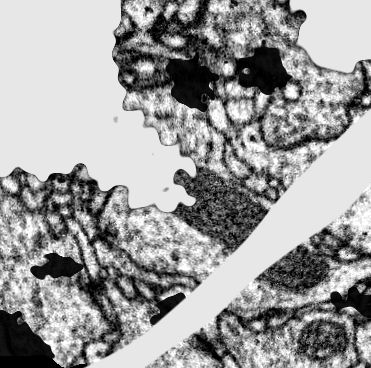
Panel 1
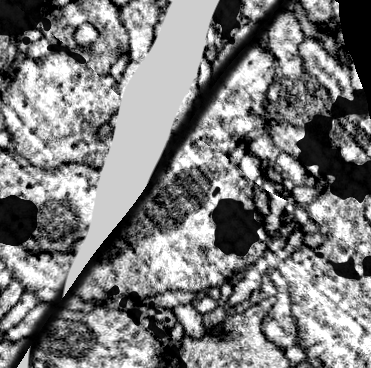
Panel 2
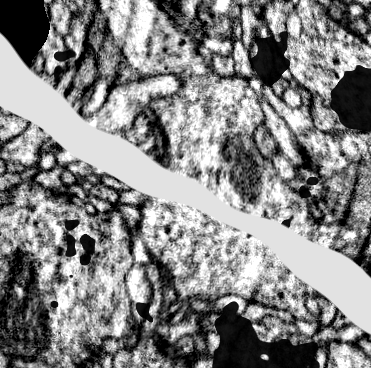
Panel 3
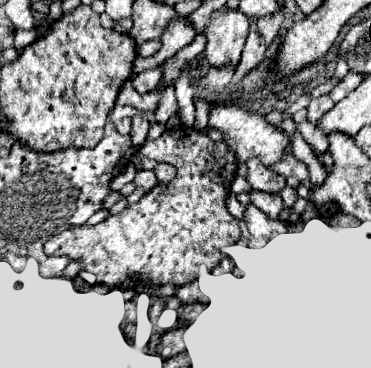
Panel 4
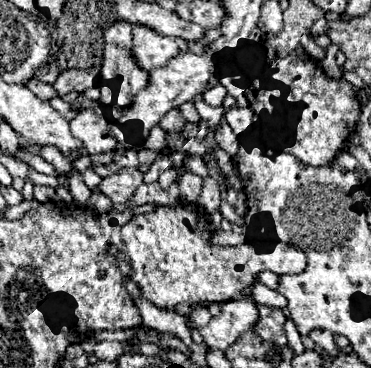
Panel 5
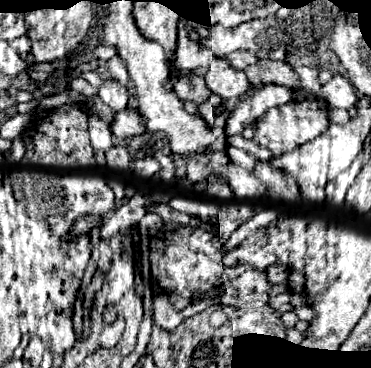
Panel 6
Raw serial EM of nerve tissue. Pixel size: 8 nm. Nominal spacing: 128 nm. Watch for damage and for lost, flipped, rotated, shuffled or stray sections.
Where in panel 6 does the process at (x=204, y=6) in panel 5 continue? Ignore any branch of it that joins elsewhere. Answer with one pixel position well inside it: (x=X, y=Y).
(x=191, y=88)

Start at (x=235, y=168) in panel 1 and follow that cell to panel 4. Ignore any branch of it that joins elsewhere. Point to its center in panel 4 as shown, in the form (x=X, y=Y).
(x=165, y=173)

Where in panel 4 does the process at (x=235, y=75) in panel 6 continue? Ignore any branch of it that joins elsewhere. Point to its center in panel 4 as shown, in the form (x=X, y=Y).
(x=230, y=32)

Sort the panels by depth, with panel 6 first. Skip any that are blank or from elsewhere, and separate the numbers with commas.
6, 5, 4, 3, 2, 1

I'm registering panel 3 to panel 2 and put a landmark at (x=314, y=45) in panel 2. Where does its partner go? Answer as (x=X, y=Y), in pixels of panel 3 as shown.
(x=96, y=9)

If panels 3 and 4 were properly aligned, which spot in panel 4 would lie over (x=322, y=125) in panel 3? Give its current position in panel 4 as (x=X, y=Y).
(x=90, y=143)

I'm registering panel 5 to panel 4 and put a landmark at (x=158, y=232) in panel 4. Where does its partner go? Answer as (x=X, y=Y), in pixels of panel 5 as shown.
(x=206, y=260)

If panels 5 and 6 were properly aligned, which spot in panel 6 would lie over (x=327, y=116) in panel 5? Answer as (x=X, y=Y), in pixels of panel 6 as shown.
(x=27, y=134)

